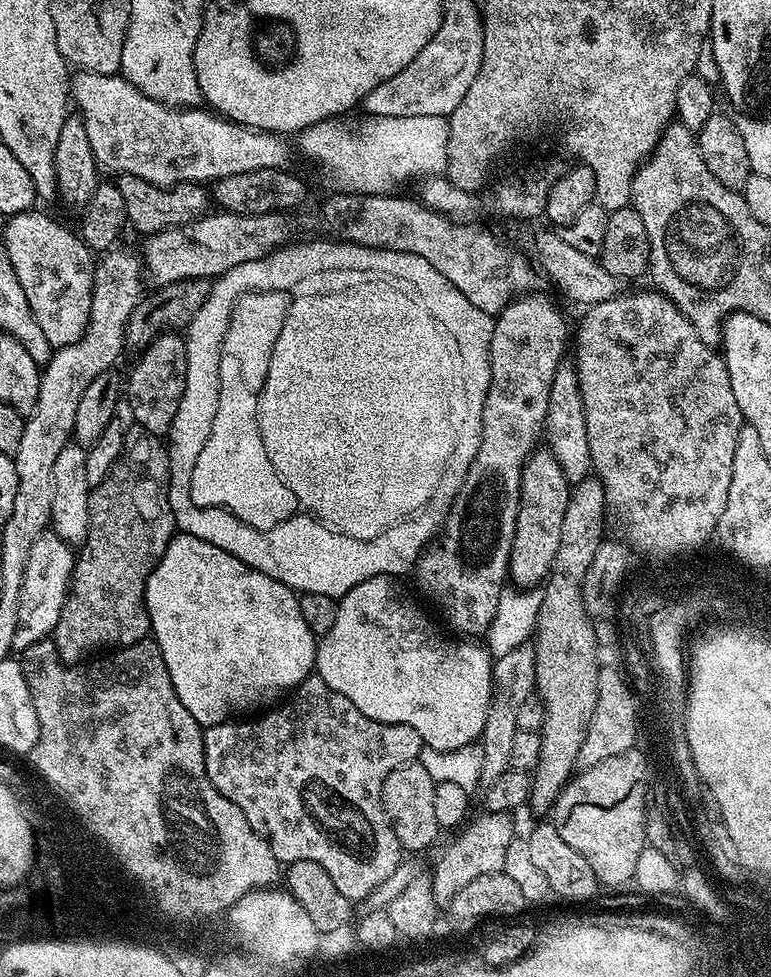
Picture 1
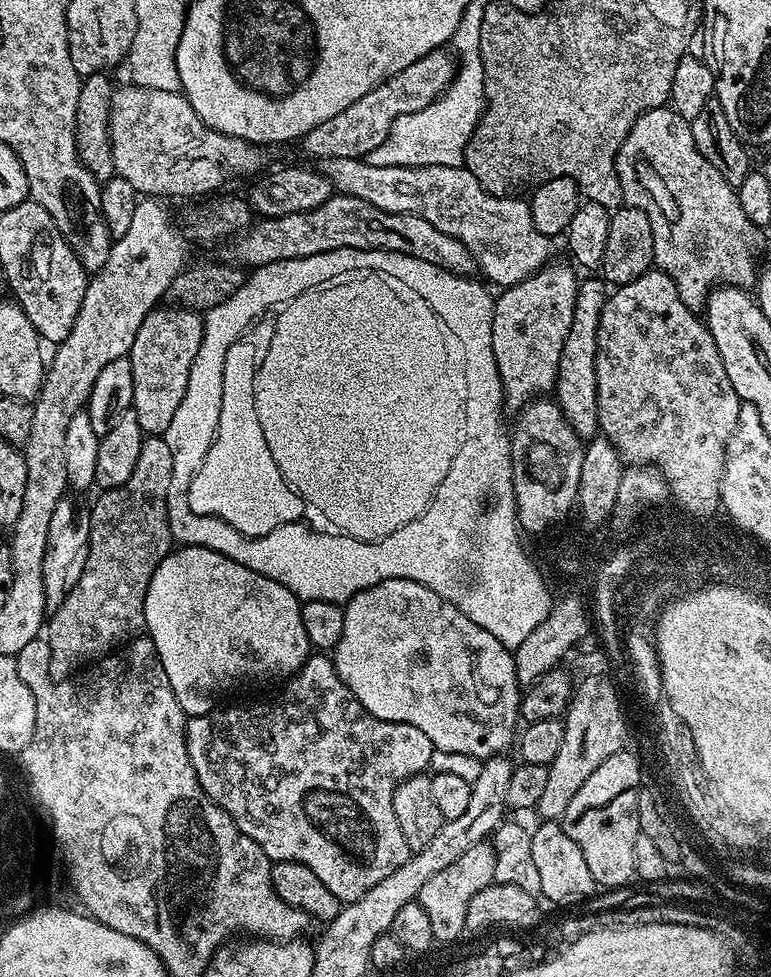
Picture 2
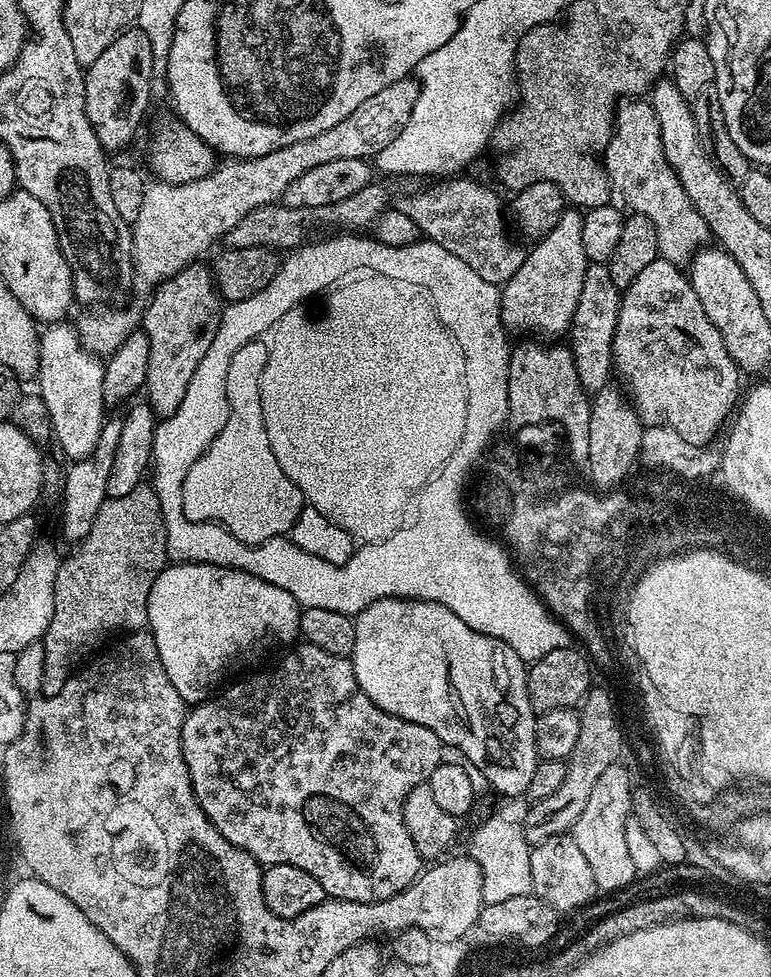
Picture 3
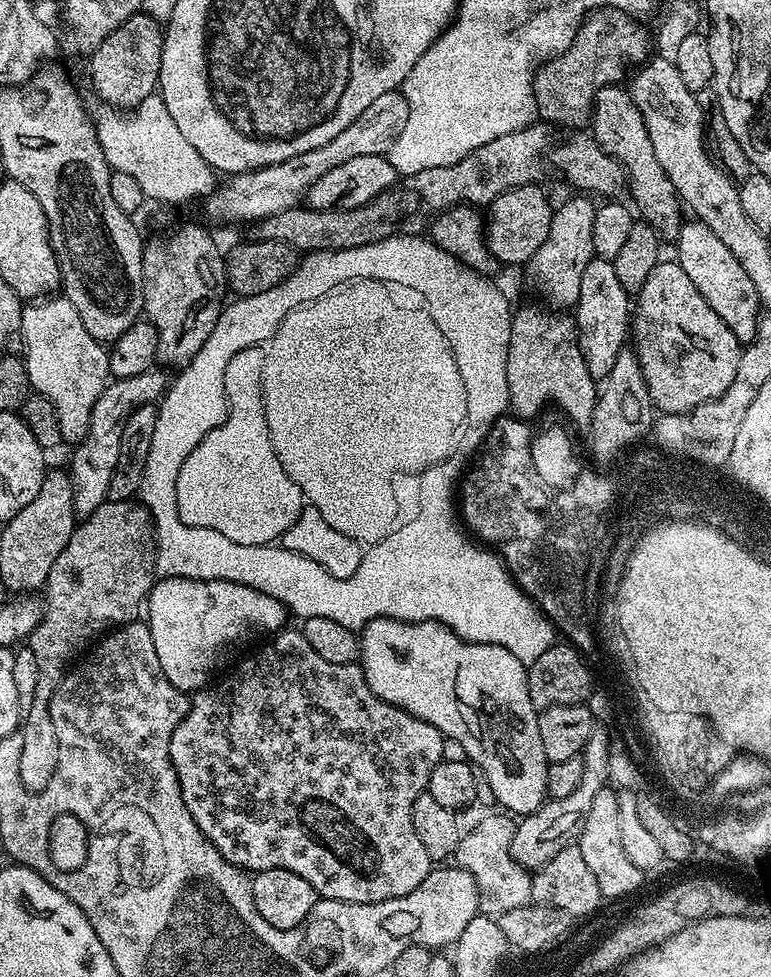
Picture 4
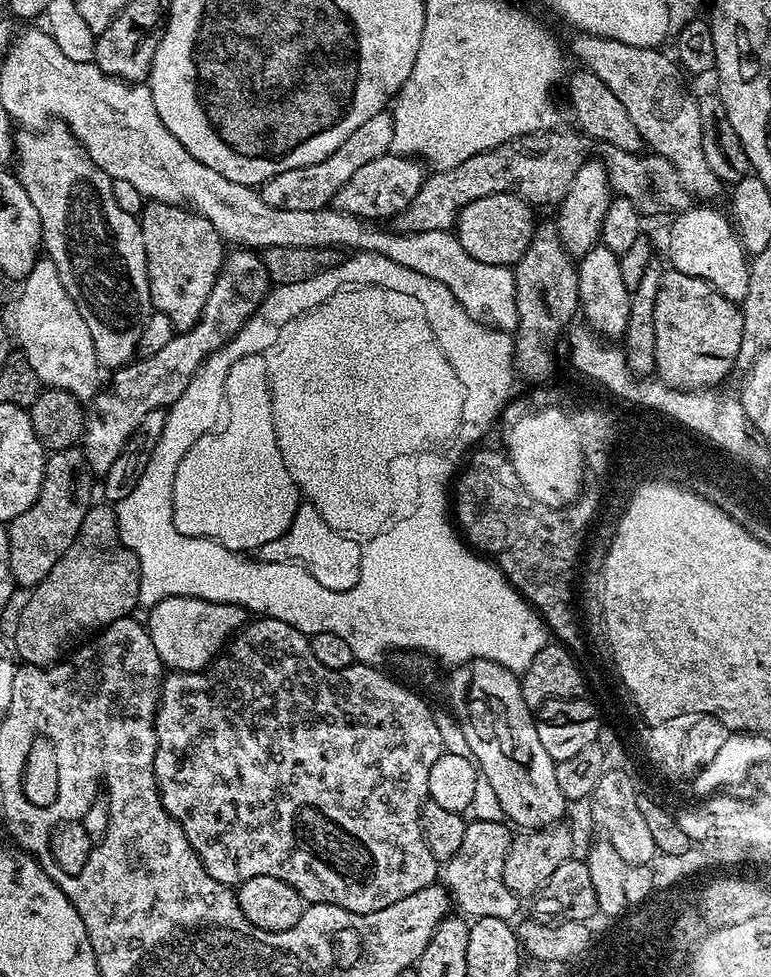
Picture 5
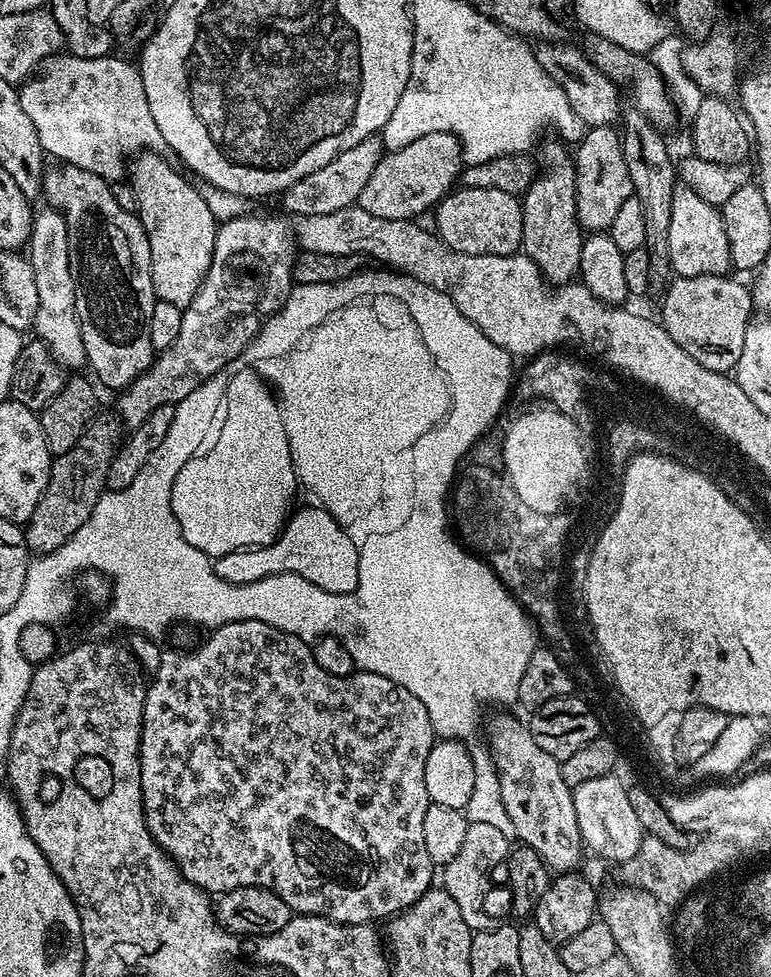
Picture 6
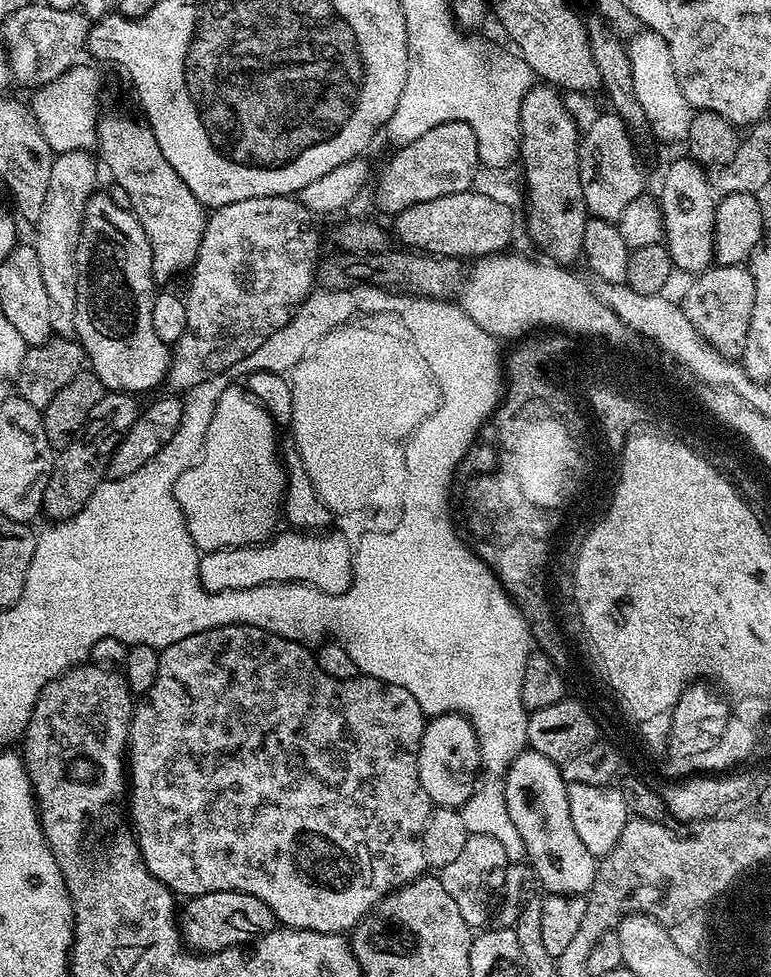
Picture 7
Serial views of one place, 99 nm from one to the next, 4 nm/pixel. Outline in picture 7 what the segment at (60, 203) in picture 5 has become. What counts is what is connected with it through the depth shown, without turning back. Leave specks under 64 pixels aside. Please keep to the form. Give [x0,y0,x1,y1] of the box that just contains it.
[75,194,170,394]

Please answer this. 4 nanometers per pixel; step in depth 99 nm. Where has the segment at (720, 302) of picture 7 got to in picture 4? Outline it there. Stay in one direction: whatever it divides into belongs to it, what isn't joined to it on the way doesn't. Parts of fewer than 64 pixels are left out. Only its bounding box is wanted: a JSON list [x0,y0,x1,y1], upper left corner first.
[630,259,742,414]

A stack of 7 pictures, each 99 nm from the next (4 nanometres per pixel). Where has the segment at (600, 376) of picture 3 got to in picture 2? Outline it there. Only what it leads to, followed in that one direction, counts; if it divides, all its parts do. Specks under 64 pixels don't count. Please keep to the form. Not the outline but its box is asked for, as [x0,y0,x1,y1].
[554,279,606,442]

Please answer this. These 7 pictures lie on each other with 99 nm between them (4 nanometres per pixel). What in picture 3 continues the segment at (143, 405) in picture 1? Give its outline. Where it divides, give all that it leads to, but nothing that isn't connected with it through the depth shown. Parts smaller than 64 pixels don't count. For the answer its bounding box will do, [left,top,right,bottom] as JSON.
[142,262,222,418]

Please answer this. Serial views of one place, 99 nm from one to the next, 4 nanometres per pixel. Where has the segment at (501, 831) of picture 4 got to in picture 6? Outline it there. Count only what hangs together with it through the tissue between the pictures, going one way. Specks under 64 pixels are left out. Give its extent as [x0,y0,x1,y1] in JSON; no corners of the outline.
[442,822,510,930]

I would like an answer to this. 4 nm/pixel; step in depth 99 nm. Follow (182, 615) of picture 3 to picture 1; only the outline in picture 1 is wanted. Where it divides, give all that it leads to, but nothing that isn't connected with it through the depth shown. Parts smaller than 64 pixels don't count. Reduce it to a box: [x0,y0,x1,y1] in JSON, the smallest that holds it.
[144,534,318,726]

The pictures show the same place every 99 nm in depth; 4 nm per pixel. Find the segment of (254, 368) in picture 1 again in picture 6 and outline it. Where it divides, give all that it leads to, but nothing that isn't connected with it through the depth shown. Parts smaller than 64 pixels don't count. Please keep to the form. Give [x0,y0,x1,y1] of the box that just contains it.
[172,368,298,558]

